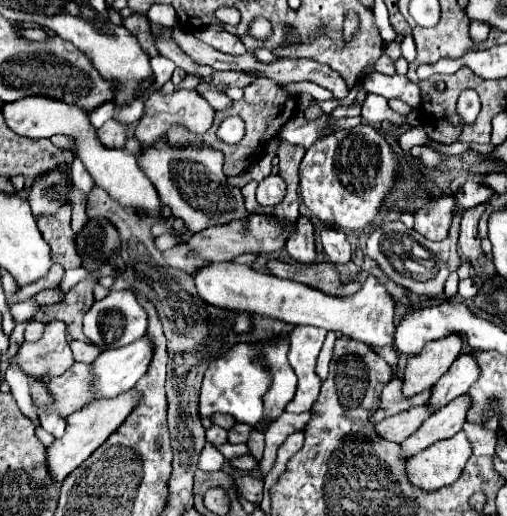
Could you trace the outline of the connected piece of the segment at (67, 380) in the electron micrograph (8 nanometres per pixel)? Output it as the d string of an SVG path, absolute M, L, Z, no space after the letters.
M74 363L64 375L54 377L46 383L46 391L52 397L52 403L46 407L36 407L36 415L40 417L40 409L48 409L60 413L60 417L68 417L72 411L82 409L86 403L92 401L90 393L90 373L92 365Z

